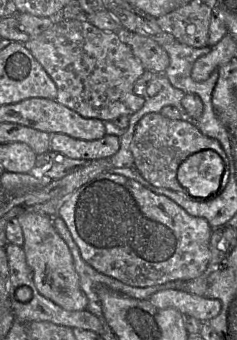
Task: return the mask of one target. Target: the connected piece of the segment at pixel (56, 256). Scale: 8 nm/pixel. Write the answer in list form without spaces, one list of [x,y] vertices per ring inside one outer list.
[[[25,213],[17,217],[24,243],[23,251],[33,282],[39,293],[67,311],[86,310],[88,299],[80,289],[79,276],[74,268],[72,254],[66,242],[58,235],[52,217],[41,213]]]

